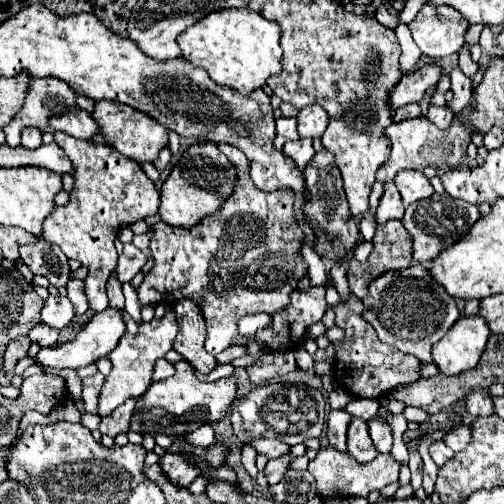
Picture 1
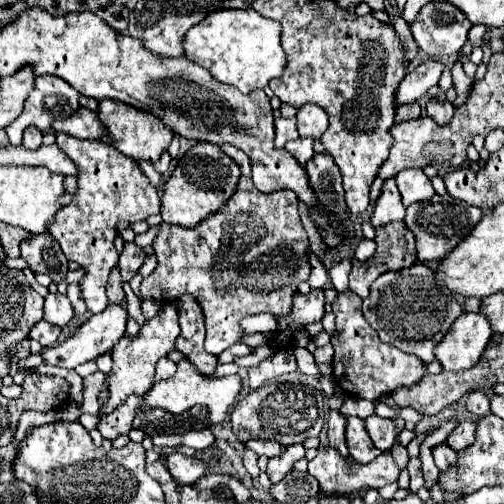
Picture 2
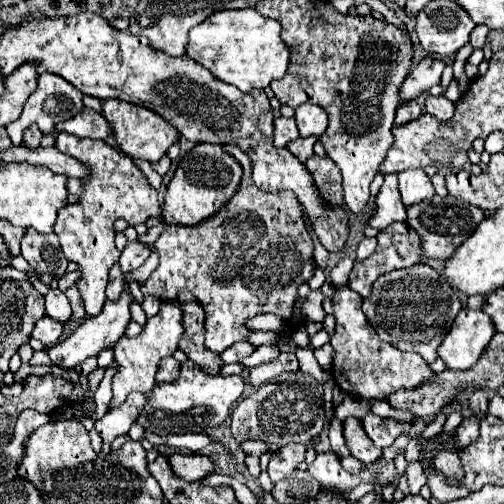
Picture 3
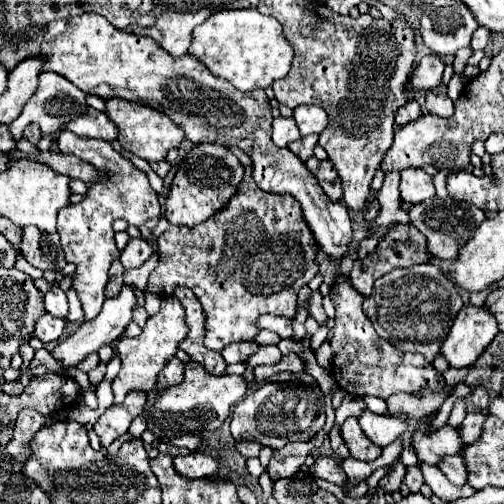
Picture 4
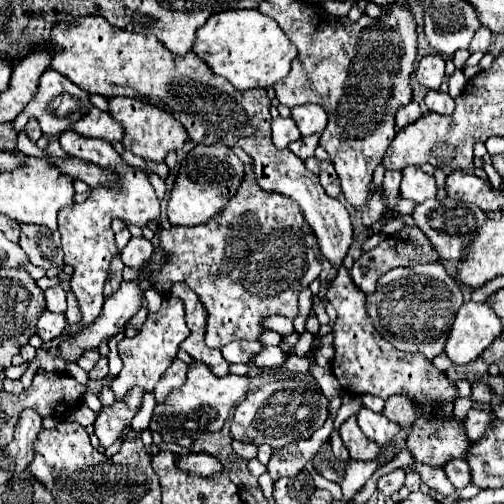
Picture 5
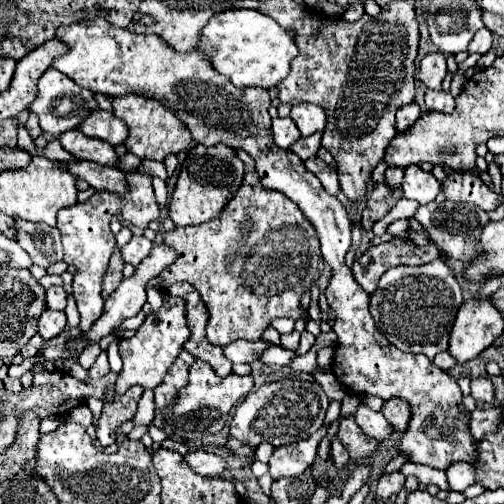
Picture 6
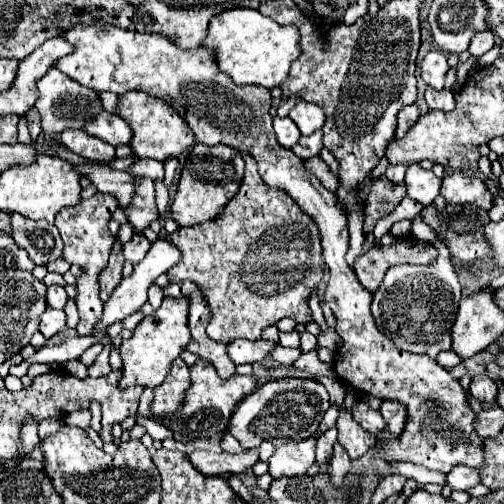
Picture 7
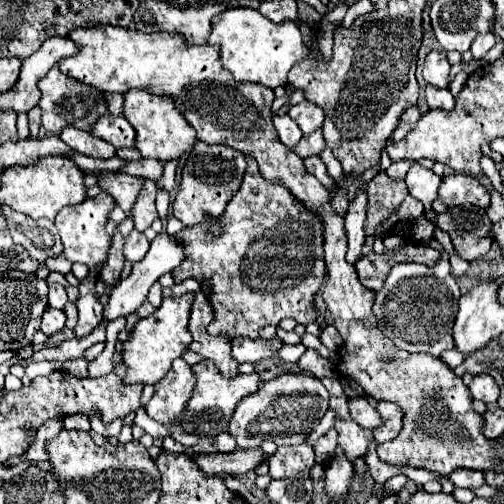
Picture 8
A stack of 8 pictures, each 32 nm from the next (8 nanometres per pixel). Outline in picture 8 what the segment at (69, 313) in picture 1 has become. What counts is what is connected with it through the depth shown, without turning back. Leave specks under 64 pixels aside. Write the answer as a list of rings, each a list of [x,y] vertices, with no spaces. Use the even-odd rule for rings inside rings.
[[[52,284],[50,292],[48,292],[48,306],[52,306],[52,308],[64,308],[66,302],[68,302],[68,296],[66,296],[64,286]]]

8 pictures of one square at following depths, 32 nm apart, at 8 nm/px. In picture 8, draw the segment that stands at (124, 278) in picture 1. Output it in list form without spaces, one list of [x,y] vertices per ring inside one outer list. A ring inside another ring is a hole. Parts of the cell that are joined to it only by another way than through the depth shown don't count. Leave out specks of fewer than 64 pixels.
[[[132,230],[132,234],[128,236],[128,240],[124,244],[124,256],[130,262],[138,262],[146,256],[148,248],[150,248],[150,242],[146,240],[146,236],[140,234],[138,230]]]

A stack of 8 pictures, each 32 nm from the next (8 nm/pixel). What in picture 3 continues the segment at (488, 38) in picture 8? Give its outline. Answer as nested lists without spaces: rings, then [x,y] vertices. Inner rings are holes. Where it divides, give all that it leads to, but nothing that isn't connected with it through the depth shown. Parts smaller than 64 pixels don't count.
[[[476,26],[474,32],[470,34],[470,44],[472,44],[474,48],[484,48],[484,44],[486,44],[486,36],[488,36],[488,28],[484,28],[484,26]]]

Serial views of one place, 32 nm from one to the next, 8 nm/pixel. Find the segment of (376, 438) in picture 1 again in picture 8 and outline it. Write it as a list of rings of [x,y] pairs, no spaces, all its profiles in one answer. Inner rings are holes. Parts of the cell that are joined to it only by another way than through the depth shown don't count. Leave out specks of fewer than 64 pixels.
[[[352,398],[350,400],[350,414],[362,428],[368,428],[368,430],[374,430],[382,424],[380,414],[368,404],[366,398]]]

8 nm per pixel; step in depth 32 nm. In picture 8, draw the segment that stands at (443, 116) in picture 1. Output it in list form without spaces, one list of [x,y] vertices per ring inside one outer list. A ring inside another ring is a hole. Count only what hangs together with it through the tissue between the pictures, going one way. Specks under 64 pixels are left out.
[[[426,86],[426,102],[430,108],[440,108],[440,110],[454,108],[454,96],[448,90],[438,90],[432,86]]]

